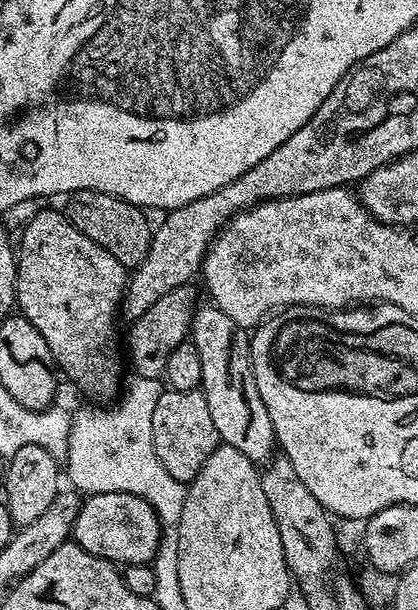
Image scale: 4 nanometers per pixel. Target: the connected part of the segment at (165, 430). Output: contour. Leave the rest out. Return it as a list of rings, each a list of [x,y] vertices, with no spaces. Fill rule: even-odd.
[[[163,390],[156,402],[156,410],[152,410],[152,446],[156,446],[156,458],[160,458],[160,466],[172,474],[181,484],[189,485],[191,480],[200,474],[204,462],[217,450],[220,441],[215,424],[212,423],[212,413],[208,411],[208,402],[202,397],[201,391],[171,392]]]

